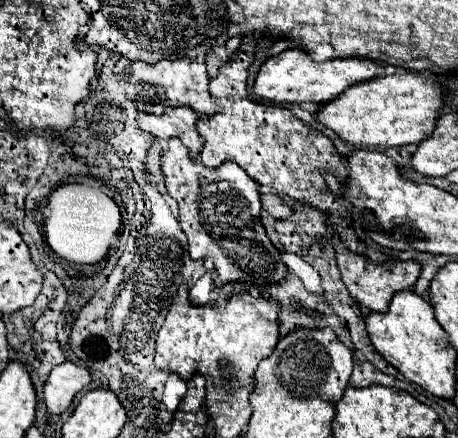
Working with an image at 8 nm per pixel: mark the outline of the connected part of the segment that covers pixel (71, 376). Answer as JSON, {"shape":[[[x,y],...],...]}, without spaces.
{"shape":[[[70,360],[58,364],[44,384],[44,404],[48,414],[60,416],[72,404],[74,396],[90,384],[90,372]]]}

